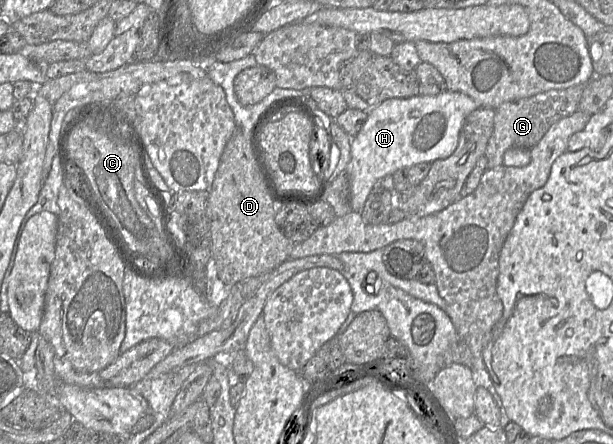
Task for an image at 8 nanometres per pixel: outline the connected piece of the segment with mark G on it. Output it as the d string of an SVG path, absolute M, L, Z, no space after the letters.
M585 85L562 90L550 90L516 101L505 102L495 109L493 133L488 141L485 157L488 169L502 166L504 153L514 147L532 148L550 127L578 110Z

